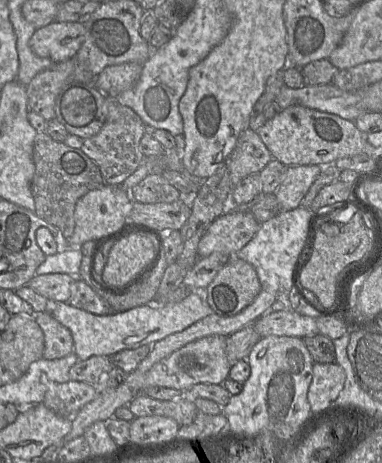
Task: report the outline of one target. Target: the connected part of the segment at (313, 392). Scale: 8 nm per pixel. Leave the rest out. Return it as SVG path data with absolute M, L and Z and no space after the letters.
M314 362L312 381L307 392L311 411L320 414L339 396L345 383L345 372L337 363Z

